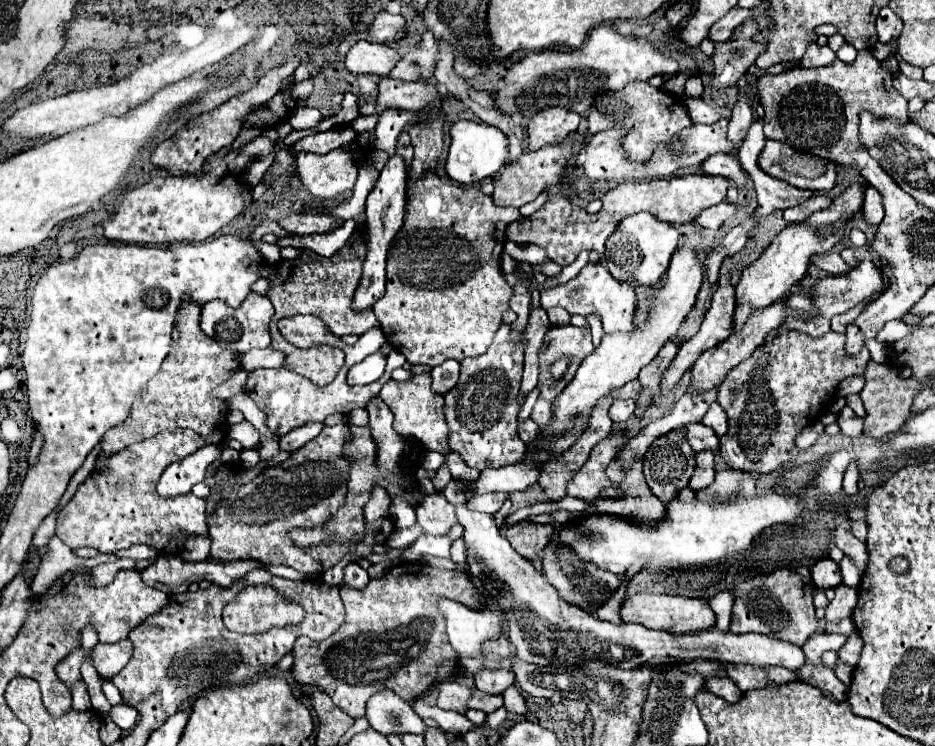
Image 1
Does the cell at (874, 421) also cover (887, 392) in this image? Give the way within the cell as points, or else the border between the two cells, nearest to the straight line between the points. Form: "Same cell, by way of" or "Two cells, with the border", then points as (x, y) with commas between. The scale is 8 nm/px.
Same cell, by way of (873, 404)

